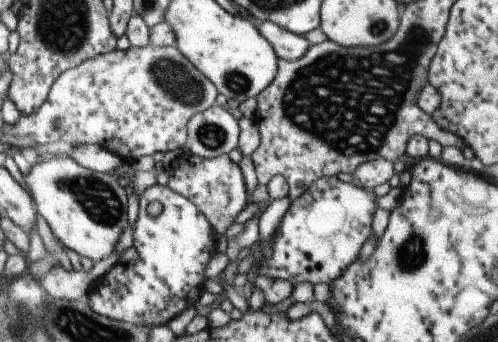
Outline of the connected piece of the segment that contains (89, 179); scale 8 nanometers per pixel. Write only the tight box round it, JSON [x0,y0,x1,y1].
[23,155,129,262]

